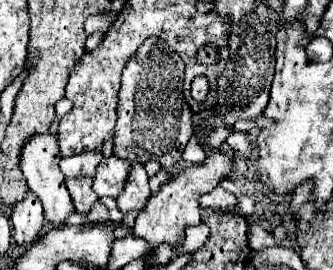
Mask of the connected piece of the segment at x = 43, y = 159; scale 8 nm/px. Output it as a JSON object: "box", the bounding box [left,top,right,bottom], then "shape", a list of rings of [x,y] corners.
{"box":[20,131,74,227],"shape":[[[52,131],[34,133],[20,149],[20,169],[28,181],[28,187],[38,195],[38,199],[44,205],[44,217],[46,221],[54,223],[54,227],[62,225],[68,215],[74,213],[74,205],[70,199],[70,193],[64,185],[64,175],[58,167],[60,163],[60,149],[58,149],[58,135]]]}

